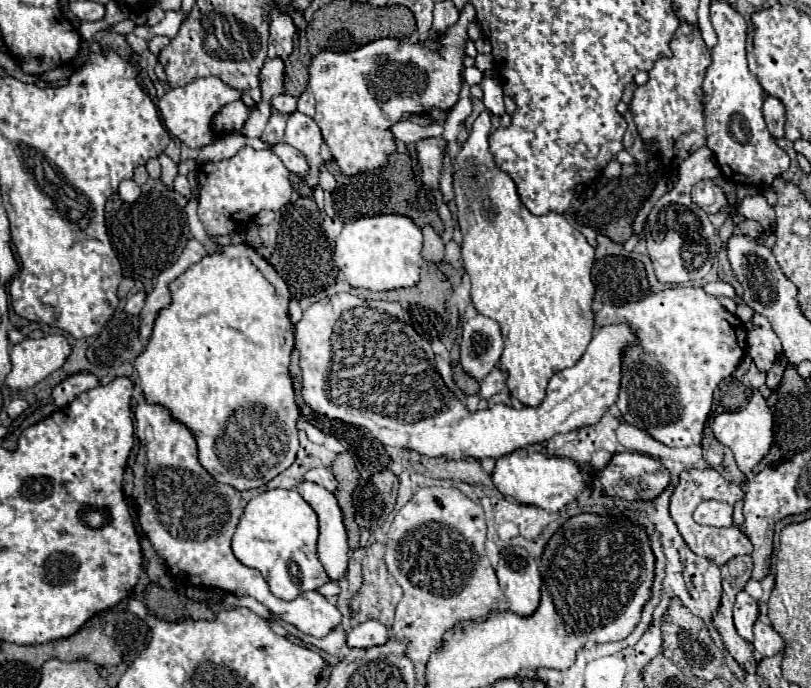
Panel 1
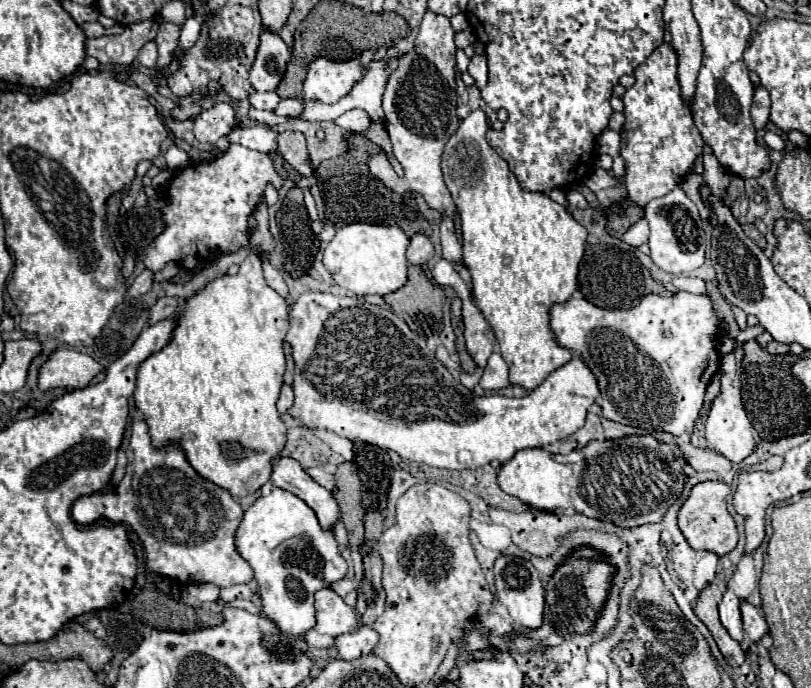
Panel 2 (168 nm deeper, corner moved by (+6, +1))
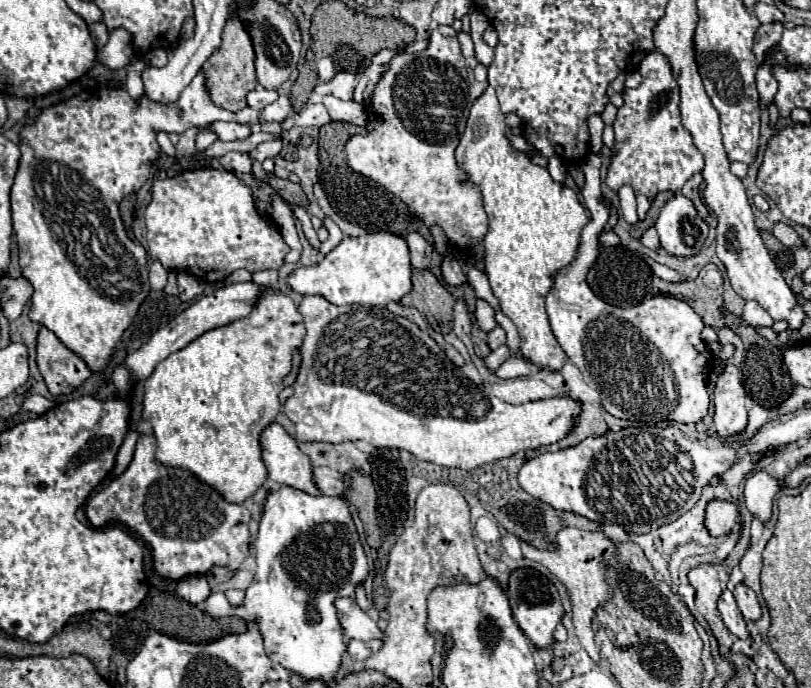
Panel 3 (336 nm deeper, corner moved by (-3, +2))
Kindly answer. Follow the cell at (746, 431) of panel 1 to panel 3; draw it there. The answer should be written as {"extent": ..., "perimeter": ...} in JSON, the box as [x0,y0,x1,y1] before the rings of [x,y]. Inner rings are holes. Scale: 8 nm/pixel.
{"extent":[713,362,751,438],"perimeter":[[[715,362],[715,372],[719,372],[713,392],[715,432],[719,438],[729,438],[745,432],[751,400],[739,382],[739,370],[733,364],[721,368],[719,362]]]}

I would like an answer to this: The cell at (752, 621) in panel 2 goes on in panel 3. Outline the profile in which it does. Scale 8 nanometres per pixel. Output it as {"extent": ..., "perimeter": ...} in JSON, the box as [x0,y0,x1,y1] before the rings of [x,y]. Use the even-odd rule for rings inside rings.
{"extent":[733,584,761,622],"perimeter":[[[741,584],[733,590],[733,594],[737,598],[737,604],[739,604],[739,610],[741,610],[743,618],[747,622],[757,622],[761,618],[761,606],[759,606],[759,600],[757,600],[755,592],[749,586]]]}

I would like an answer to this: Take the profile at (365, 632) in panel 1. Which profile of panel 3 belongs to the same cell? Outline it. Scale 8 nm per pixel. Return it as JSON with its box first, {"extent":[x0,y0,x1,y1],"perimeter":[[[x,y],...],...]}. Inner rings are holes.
{"extent":[347,640,383,662],"perimeter":[[[351,640],[351,642],[347,644],[347,652],[351,654],[351,658],[353,658],[355,662],[363,662],[363,660],[367,660],[371,654],[375,654],[381,646],[383,646],[383,640],[369,640],[369,642]]]}

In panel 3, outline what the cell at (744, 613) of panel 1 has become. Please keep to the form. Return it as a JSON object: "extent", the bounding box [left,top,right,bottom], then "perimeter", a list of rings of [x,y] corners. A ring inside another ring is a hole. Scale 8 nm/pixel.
{"extent":[719,590,749,640],"perimeter":[[[725,590],[721,594],[721,598],[719,598],[719,614],[721,614],[725,626],[731,630],[731,634],[735,634],[741,640],[749,638],[747,622],[743,620],[741,610],[737,608],[737,602],[735,602],[735,596],[733,596],[731,590]]]}

